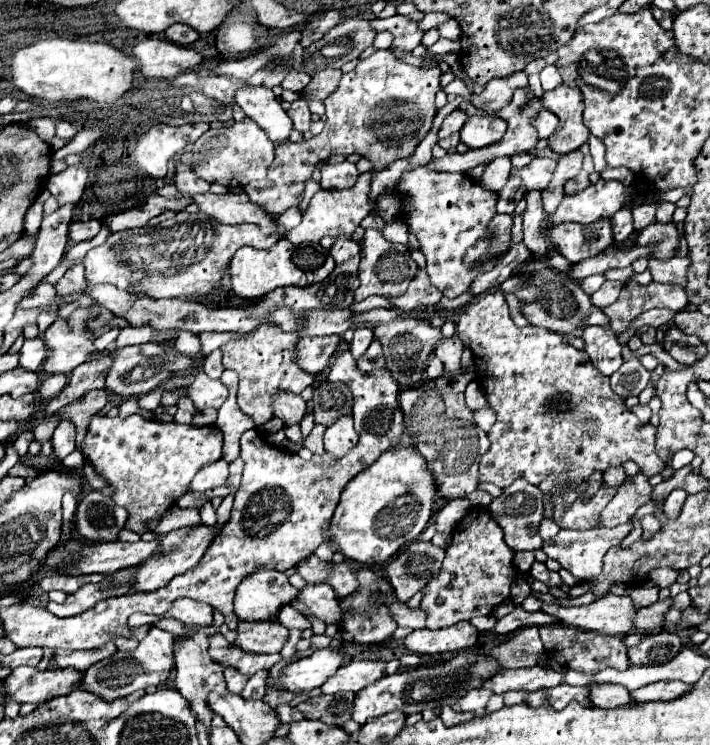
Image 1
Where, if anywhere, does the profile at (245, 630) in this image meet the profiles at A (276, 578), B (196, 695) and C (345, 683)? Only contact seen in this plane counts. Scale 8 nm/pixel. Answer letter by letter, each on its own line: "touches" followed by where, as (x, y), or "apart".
A: touches (257, 620)
B: touches (235, 638)
C: apart

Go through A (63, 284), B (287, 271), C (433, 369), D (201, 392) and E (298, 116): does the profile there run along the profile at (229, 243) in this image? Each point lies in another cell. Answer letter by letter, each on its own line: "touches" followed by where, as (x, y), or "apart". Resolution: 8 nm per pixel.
A: touches (84, 275)
B: touches (254, 248)
C: apart
D: apart
E: apart

